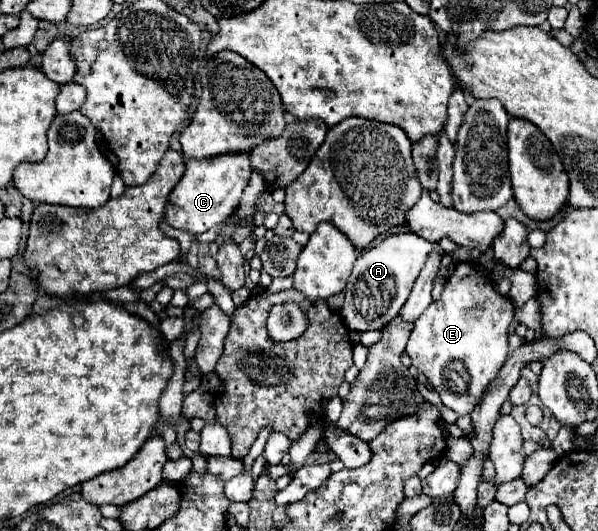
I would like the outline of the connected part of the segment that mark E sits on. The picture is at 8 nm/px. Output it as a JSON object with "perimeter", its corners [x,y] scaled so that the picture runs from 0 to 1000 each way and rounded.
{"perimeter":[[[791,510],[791,525],[781,522],[764,522],[744,529],[744,544],[734,567],[721,571],[714,586],[694,605],[694,620],[684,635],[681,646],[681,669],[687,672],[687,684],[694,695],[711,702],[724,733],[737,744],[737,755],[744,766],[758,770],[764,782],[784,782],[818,721],[831,710],[834,695],[841,691],[848,676],[848,627],[851,627],[851,608],[858,601],[861,578],[851,559],[838,559],[828,548],[828,537],[821,525],[801,518]]]}

